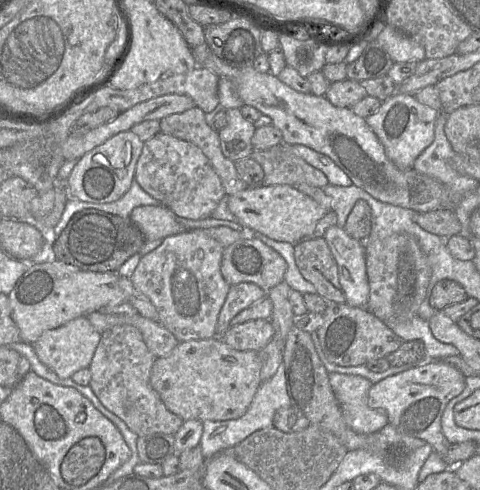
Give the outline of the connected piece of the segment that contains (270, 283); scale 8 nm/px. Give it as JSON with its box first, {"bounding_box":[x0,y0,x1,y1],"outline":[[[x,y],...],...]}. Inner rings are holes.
{"bounding_box":[221,238,285,291],"outline":[[[244,238],[224,248],[221,274],[229,285],[251,282],[265,291],[284,280],[285,259],[257,238]]]}

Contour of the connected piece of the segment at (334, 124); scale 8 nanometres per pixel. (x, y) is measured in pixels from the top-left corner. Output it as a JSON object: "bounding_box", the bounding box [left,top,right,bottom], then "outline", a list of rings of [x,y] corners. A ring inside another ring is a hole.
{"bounding_box":[234,67,449,213],"outline":[[[253,67],[238,69],[239,77],[234,79],[234,83],[240,99],[272,119],[272,125],[282,133],[282,142],[304,145],[328,156],[355,186],[381,202],[417,213],[449,208],[447,189],[437,180],[418,173],[414,168],[400,170],[387,157],[382,143],[365,119],[357,116],[351,109],[336,107],[325,96],[298,92],[270,72],[261,73]]]}

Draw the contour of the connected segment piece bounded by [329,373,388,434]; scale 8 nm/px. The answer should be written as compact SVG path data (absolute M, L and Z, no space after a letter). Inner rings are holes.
M329 373L329 383L341 408L346 424L356 433L372 434L388 424L384 411L369 407L368 392L372 387L361 376Z

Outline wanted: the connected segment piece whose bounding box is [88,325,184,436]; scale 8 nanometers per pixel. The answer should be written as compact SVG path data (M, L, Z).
M131 325L115 326L101 334L91 363L89 387L110 412L138 436L154 433L175 435L184 420L170 412L150 385L155 357L148 350L141 332Z

